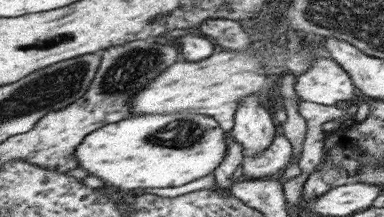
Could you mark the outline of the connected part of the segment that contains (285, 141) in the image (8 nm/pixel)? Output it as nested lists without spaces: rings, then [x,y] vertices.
[[[280,130],[268,150],[264,150],[256,158],[245,158],[242,164],[244,174],[240,180],[266,179],[282,168],[289,166],[294,160],[294,146],[290,139]]]

